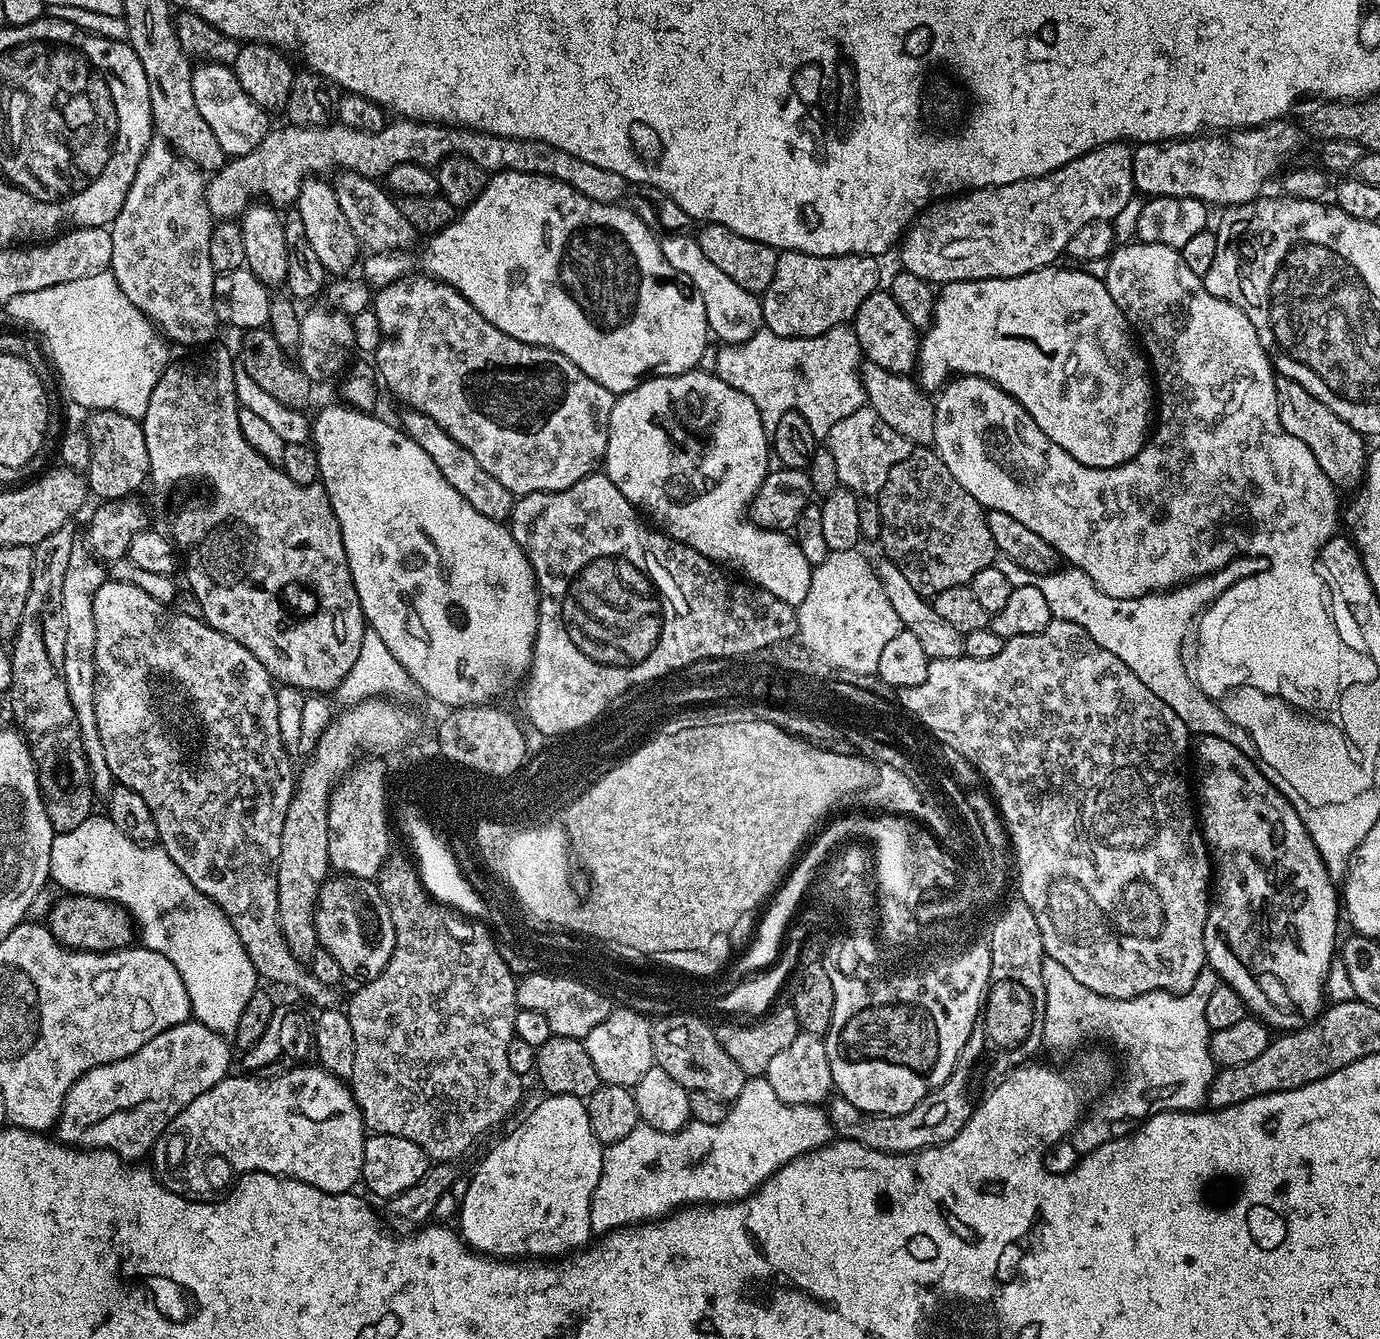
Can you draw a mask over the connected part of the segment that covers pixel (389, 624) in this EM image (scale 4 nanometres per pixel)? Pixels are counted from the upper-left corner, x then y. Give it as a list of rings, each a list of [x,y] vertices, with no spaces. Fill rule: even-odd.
[[[337,402],[324,408],[311,421],[312,438],[318,458],[320,471],[319,483],[323,484],[330,498],[330,506],[334,506],[334,514],[338,518],[338,526],[342,530],[342,542],[346,550],[346,558],[350,566],[350,574],[354,578],[354,590],[358,590],[358,602],[364,611],[364,619],[375,632],[386,642],[390,654],[406,666],[413,685],[420,688],[432,700],[445,704],[445,709],[470,707],[474,704],[486,704],[495,701],[495,696],[508,684],[511,676],[523,677],[532,667],[532,651],[538,630],[538,614],[540,613],[540,591],[536,588],[536,575],[528,556],[514,542],[511,527],[505,526],[494,518],[486,518],[486,514],[478,514],[446,478],[442,478],[442,470],[434,466],[434,461],[418,442],[414,442],[395,423],[387,424],[379,420],[376,414],[349,407],[344,402]]]

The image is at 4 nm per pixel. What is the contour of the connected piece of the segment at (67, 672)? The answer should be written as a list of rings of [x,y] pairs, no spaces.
[[[77,546],[70,554],[70,567],[62,582],[63,614],[66,615],[66,645],[63,650],[63,677],[75,718],[79,724],[83,740],[83,752],[87,758],[88,772],[91,774],[92,789],[95,795],[106,796],[112,791],[115,780],[107,765],[105,750],[98,734],[96,710],[96,648],[97,627],[94,626],[94,596],[99,586],[108,578],[103,563],[97,562],[84,546]]]

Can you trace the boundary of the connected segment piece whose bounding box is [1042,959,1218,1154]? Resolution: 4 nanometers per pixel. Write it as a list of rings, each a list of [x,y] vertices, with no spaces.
[[[1045,959],[1042,966],[1042,980],[1046,986],[1046,1022],[1042,1025],[1042,1032],[1045,1042],[1054,1051],[1068,1052],[1091,1036],[1101,1036],[1124,1055],[1124,1085],[1117,1092],[1110,1093],[1101,1104],[1093,1103],[1087,1115],[1072,1129],[1070,1139],[1074,1150],[1087,1154],[1098,1150],[1098,1146],[1115,1137],[1128,1135],[1130,1124],[1127,1124],[1127,1120],[1143,1122],[1150,1116],[1157,1116],[1159,1112],[1196,1110],[1205,1103],[1210,1082],[1218,1071],[1218,1065],[1210,1054],[1210,1029],[1206,1022],[1206,1001],[1218,983],[1215,970],[1205,966],[1198,974],[1194,986],[1185,992],[1147,992],[1129,1000],[1098,995],[1094,990],[1082,986],[1082,982],[1078,982],[1078,978],[1074,978],[1074,974],[1062,966],[1062,962],[1050,959]]]

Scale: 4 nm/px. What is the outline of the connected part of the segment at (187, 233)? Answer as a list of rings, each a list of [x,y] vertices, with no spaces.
[[[153,135],[146,154],[142,154],[142,162],[138,162],[138,174],[134,174],[134,182],[130,182],[126,202],[122,202],[122,210],[118,210],[118,218],[114,218],[110,226],[110,271],[113,278],[122,286],[126,298],[130,298],[130,302],[134,302],[134,306],[138,306],[138,310],[142,310],[159,328],[161,336],[173,345],[211,345],[212,335],[218,329],[214,310],[214,282],[218,273],[214,266],[210,266],[210,234],[214,227],[214,217],[208,209],[205,187],[206,176],[200,167],[184,156],[179,156],[163,137]]]

